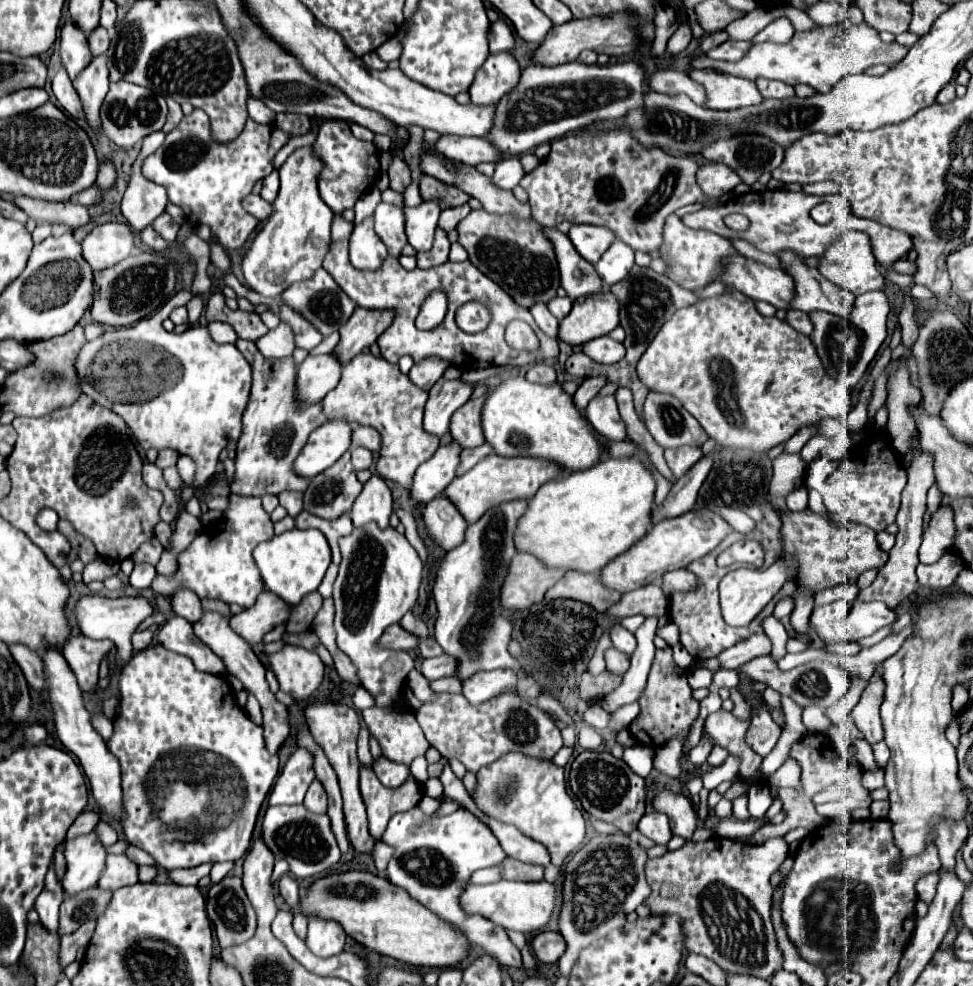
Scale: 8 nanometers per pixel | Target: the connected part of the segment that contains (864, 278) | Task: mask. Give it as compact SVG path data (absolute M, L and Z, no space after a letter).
M846 231L846 233L842 233L840 239L834 239L828 245L826 253L822 255L822 259L818 263L818 271L832 283L854 293L854 297L868 293L868 291L880 291L884 287L884 277L876 269L876 261L874 261L872 249L870 249L870 237L866 237L866 233L862 233L862 231Z

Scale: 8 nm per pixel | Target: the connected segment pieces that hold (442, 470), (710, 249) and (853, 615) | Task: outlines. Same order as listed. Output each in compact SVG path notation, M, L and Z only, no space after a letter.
M456 443L440 447L426 463L418 467L410 487L410 501L428 503L434 497L438 497L456 477L458 463L460 463L460 447Z
M670 215L664 225L664 243L660 247L662 259L668 263L670 271L668 277L676 281L680 287L694 291L696 287L706 287L714 281L714 277L720 273L720 259L728 253L734 253L734 247L728 239L714 235L710 231L690 229L686 227L676 215Z
M854 599L850 613L844 623L838 625L838 637L836 641L858 641L862 637L868 637L876 633L880 627L886 627L894 623L896 613L890 611L880 601L860 601Z

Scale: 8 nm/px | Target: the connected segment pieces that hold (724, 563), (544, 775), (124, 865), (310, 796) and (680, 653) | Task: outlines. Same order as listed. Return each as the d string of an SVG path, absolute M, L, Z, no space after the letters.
M738 541L732 547L728 547L720 557L718 557L718 565L720 567L728 567L732 563L750 563L754 567L760 567L764 561L764 551L756 541Z
M508 753L494 765L478 771L478 789L474 803L490 817L516 825L526 837L542 843L552 857L552 863L562 867L566 857L576 853L586 843L586 819L566 793L564 771L552 761L538 761L520 753Z
M108 855L106 869L98 881L98 887L114 891L118 887L134 883L138 883L138 865L126 855Z
M314 779L314 783L310 785L306 799L304 799L304 805L306 805L306 809L310 809L310 813L326 813L328 811L326 791L318 779Z
M680 643L678 645L674 645L672 647L674 649L674 661L682 667L682 669L694 669L694 666L696 665L696 660L694 657L692 657Z

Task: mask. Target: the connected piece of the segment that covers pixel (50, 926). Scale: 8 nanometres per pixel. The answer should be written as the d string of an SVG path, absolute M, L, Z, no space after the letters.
M50 867L48 875L46 875L46 885L44 885L44 889L42 889L42 893L38 895L36 905L34 905L34 909L36 909L38 915L40 915L40 925L42 925L46 931L50 931L50 933L56 933L56 929L58 929L58 909L60 909L62 899L64 899L62 885L60 885L60 881L56 879L54 869Z

